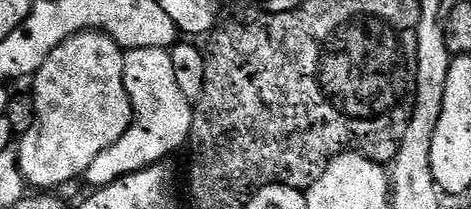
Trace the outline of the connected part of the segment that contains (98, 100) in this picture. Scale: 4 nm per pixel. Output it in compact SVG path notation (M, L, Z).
M92 29L67 38L60 46L53 48L53 52L49 52L41 68L33 75L35 87L29 91L33 99L35 119L29 132L22 135L18 143L19 150L17 146L19 170L28 187L47 192L52 188L59 188L55 186L73 181L78 174L86 175L100 152L121 140L124 132L131 127L133 115L131 101L123 83L123 55L124 51L108 34Z

